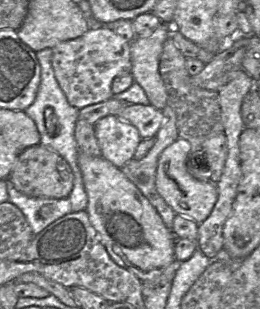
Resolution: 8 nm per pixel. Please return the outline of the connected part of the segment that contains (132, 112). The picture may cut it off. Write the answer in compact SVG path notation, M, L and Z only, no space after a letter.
M126 104L118 116L134 125L143 139L155 138L163 123L162 110L151 104Z

